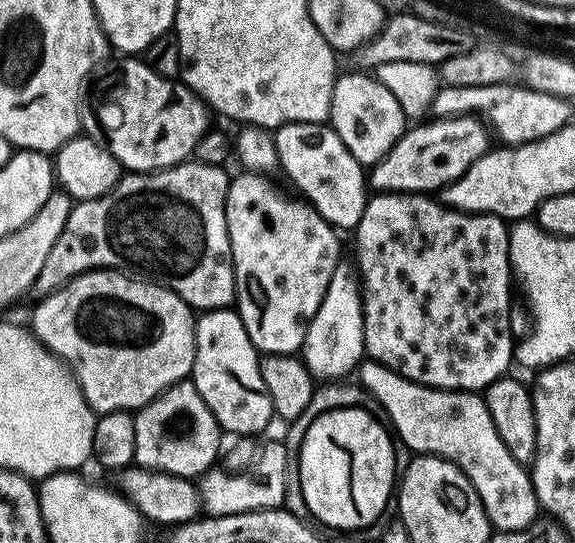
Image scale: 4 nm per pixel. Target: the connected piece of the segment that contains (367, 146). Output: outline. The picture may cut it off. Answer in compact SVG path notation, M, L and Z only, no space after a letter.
M340 74L335 80L329 125L337 137L345 141L345 149L349 149L364 168L370 169L383 160L393 145L397 145L403 132L408 130L409 120L405 113L401 113L401 105L397 105L393 93L389 93L374 74L351 74L355 75Z

